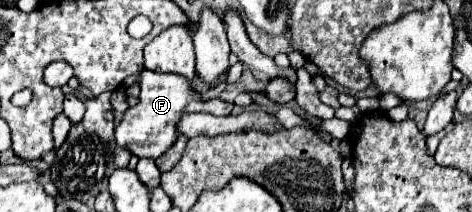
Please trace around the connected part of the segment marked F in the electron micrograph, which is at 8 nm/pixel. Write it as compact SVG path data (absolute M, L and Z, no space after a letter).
M142 70L136 76L130 76L124 82L140 82L140 98L138 104L128 108L124 112L122 122L116 126L116 142L124 148L128 148L132 154L136 154L138 158L158 158L162 156L162 152L172 146L178 138L178 128L176 122L180 122L180 118L186 112L208 112L214 116L228 116L234 108L232 102L224 102L220 98L210 98L204 100L200 92L196 92L192 88L192 80L188 80L186 76L180 74L164 74L164 72L152 72L152 70Z

